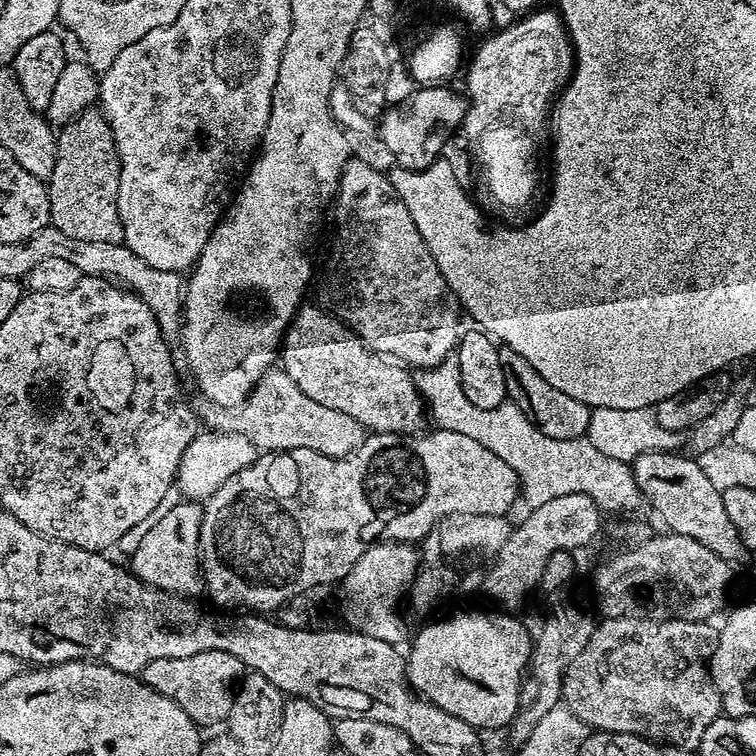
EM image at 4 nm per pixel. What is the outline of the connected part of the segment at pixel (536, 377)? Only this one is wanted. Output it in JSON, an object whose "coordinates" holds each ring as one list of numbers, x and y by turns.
{"coordinates":[[498,347,498,362,502,366,502,378,506,382,511,407,522,410,522,414,526,414,532,425,546,434,546,438,578,440,587,437,592,414,587,404,578,402,578,398,570,398,570,394,562,394,562,390,554,390,554,386,550,386,550,382,546,382,546,378,542,378,542,374,538,374,538,370,534,370,534,366,514,350]]}

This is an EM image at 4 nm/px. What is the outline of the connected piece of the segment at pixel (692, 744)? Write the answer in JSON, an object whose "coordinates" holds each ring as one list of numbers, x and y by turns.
{"coordinates":[[624,616,604,618,595,625,586,648,578,654,574,662,570,663,564,674,564,685,560,691,563,707,566,707,582,721,585,726,601,732,625,732,635,736,643,736,644,739,669,745,673,748,699,749,702,734,706,734,706,726,714,722,722,715,720,695,714,686,712,678,706,678,710,671,710,661,713,652,716,651,717,629,711,623,702,620,678,620,675,618,645,618,642,616]]}

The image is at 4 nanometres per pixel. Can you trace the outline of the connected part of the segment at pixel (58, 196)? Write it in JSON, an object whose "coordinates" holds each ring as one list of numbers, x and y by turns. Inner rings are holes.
{"coordinates":[[103,112,78,114,59,129,54,170,47,177,50,224,59,235,82,242,121,243,124,231,118,218,120,160]]}

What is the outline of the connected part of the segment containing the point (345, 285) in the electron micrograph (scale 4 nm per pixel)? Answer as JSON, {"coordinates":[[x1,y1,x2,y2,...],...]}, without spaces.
{"coordinates":[[349,158,344,164,340,184,336,187,335,204,336,237,328,252,328,269,318,276,319,303,327,306,336,319,343,320,373,352,412,370,438,366,455,353,462,335,462,309,446,278,442,278,442,270,438,270,434,254,430,254,422,234,418,234,418,226,414,226,414,218,410,218,410,210,406,210,385,173,355,158]]}

